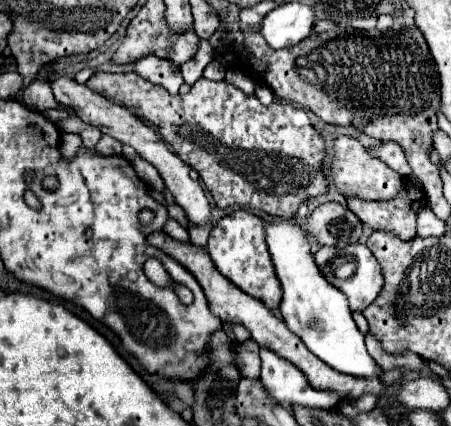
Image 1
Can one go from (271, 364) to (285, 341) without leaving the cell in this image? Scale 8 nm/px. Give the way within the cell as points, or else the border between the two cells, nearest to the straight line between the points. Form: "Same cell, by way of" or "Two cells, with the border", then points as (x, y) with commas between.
Two cells, with the border (261, 349), (267, 348), (280, 356), (280, 358), (284, 358), (289, 363), (294, 364), (300, 372), (304, 373), (312, 388), (319, 391)

